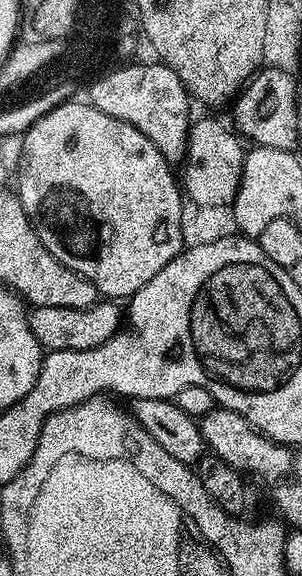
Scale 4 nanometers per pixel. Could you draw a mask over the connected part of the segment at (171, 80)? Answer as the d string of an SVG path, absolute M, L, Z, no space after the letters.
M159 61L152 63L132 63L129 67L120 67L109 75L104 75L92 88L87 98L93 107L134 125L166 157L169 165L180 165L188 154L188 129L194 122L194 115L188 112L190 96L183 81L166 64Z

